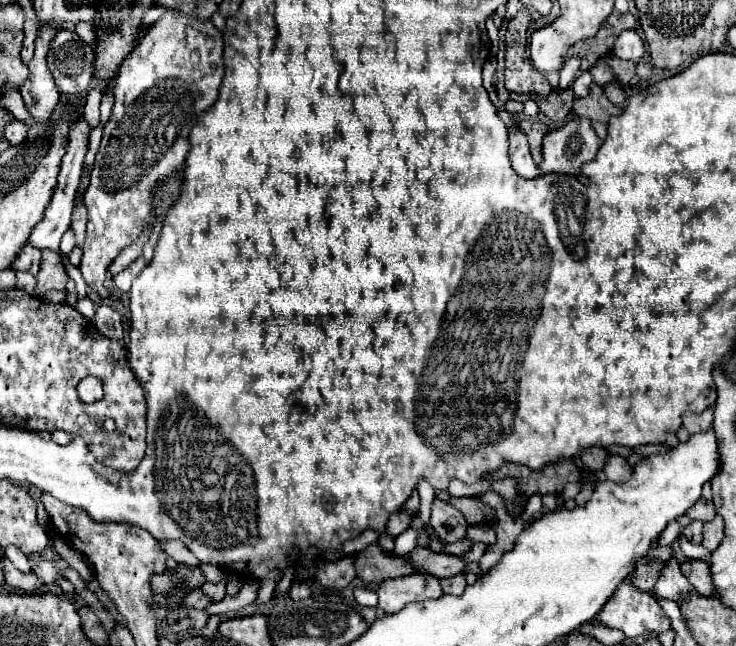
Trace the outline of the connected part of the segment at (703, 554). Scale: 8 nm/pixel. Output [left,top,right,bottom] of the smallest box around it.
[679,533,711,559]

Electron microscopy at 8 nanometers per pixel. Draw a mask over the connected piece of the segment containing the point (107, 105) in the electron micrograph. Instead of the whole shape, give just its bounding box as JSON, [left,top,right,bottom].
[100,86,114,126]

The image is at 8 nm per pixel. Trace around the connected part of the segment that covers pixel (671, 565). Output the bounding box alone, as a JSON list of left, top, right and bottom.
[654,556,692,602]

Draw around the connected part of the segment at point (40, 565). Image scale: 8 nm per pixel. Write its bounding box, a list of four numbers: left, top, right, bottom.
[32,560,66,584]

